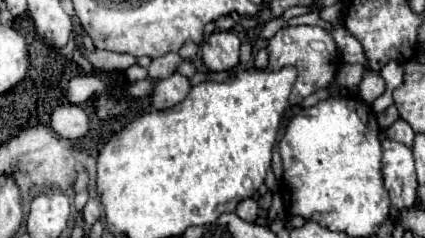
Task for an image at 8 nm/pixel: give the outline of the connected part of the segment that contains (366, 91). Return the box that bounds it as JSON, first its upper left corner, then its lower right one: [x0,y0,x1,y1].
[359,70,385,104]

